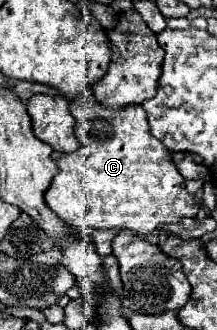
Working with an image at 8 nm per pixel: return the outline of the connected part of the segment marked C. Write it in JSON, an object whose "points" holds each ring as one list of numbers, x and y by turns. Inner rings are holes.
{"points":[[78,95,70,104,70,112,75,118,75,136,78,138,78,151,60,153,54,151,54,161,60,167,60,173,52,179,44,199,46,205,70,227,76,231,88,229,132,229,140,235,152,233,158,225,178,223,184,217,196,217,200,203,184,187,184,177,178,173,176,165,168,157,170,151,150,135,146,121,146,111,142,105,126,105,116,109,116,113,96,99]]}

